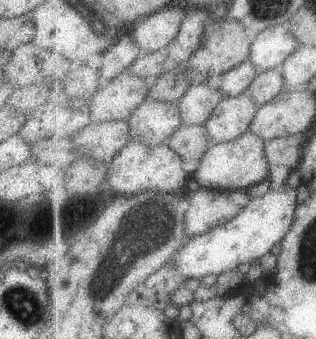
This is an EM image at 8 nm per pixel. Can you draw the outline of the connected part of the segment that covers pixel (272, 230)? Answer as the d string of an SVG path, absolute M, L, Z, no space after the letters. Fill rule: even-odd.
M290 184L282 188L273 187L268 194L252 199L250 206L233 218L227 225L210 232L191 237L174 260L186 280L206 278L209 274L220 276L222 273L240 269L246 263L261 260L270 254L278 242L282 243L294 228L297 217L298 190Z

